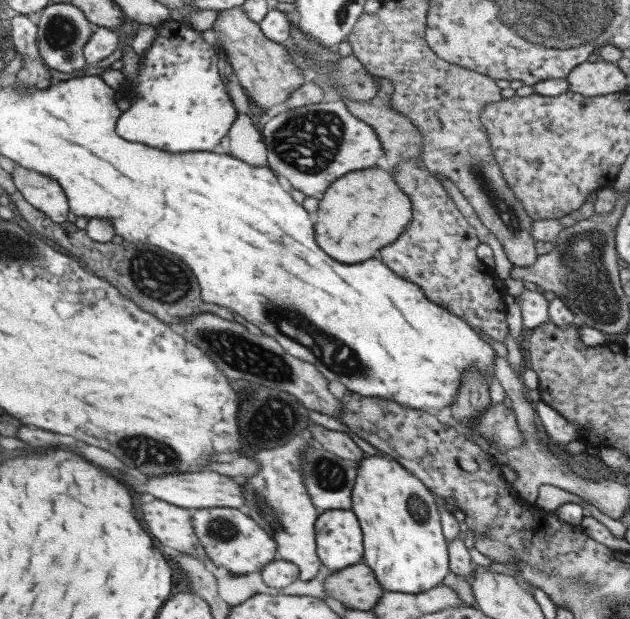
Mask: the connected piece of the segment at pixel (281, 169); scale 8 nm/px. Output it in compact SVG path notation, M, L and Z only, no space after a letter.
M337 99L289 108L274 117L264 118L259 126L266 147L266 166L276 176L285 177L293 189L306 196L319 197L332 181L347 172L373 167L377 157L382 154L380 141L373 128L353 117L346 105Z

